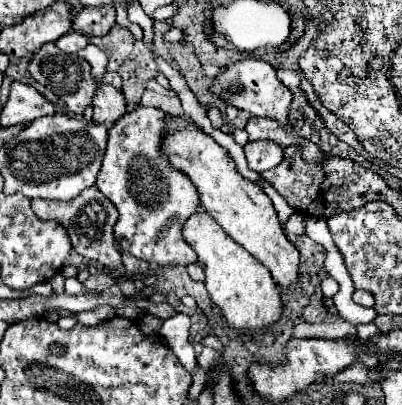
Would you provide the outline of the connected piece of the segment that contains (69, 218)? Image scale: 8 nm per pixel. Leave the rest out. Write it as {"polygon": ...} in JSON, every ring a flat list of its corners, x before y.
{"polygon":[[96,186,84,190,78,198,68,200,68,202,48,202,48,200,36,198,36,200,32,200,32,210,42,220,60,222,72,240,72,248,80,256,84,256,86,260,92,260,92,262,100,262,102,266,110,268,110,276,116,282,120,282,124,278,124,266,120,260,120,252,114,246,114,234,112,234,112,226,116,224,118,210,100,190,96,190]]}

